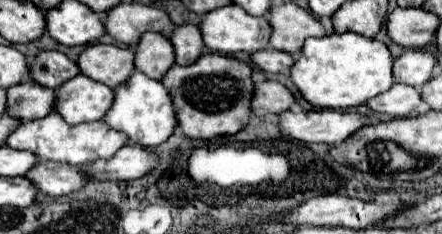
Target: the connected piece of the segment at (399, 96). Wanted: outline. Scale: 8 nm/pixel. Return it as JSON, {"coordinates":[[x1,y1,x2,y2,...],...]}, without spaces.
{"coordinates":[[395,83,395,87,391,87,391,91,385,91,383,95,377,95,375,99,367,101,369,109,389,113,395,117,411,115,419,103,421,103,419,89,405,85,405,83]]}

